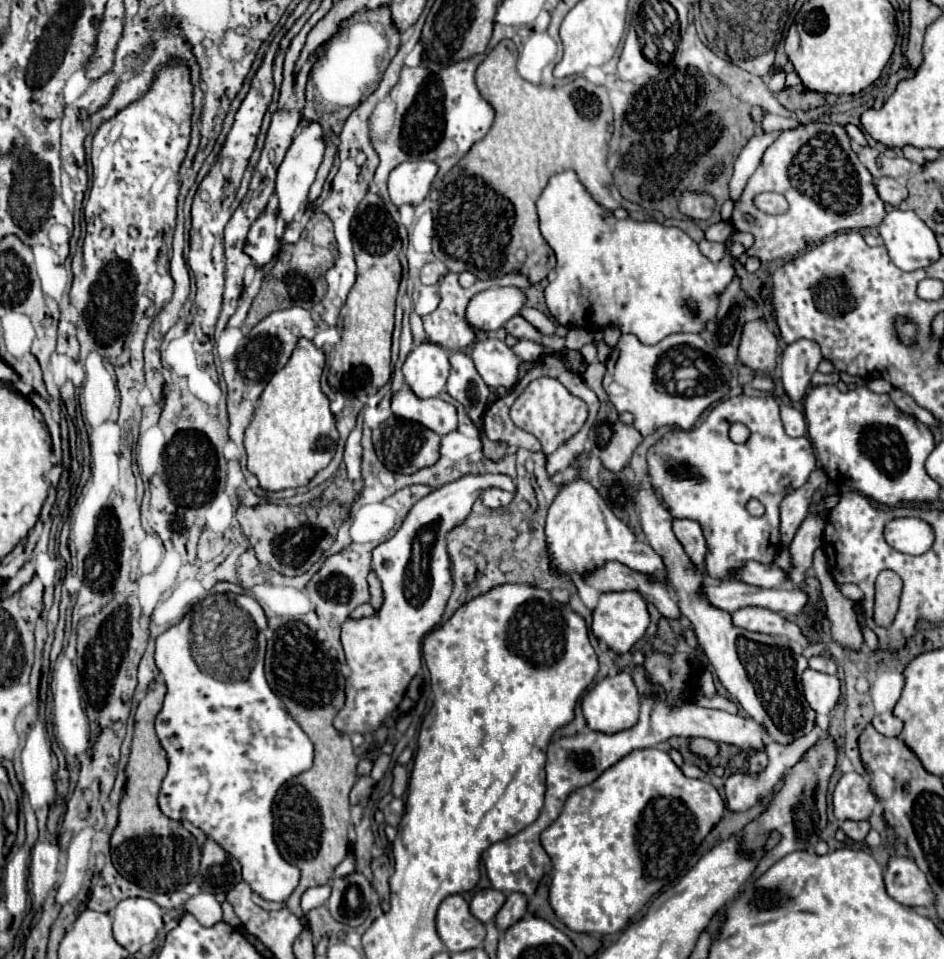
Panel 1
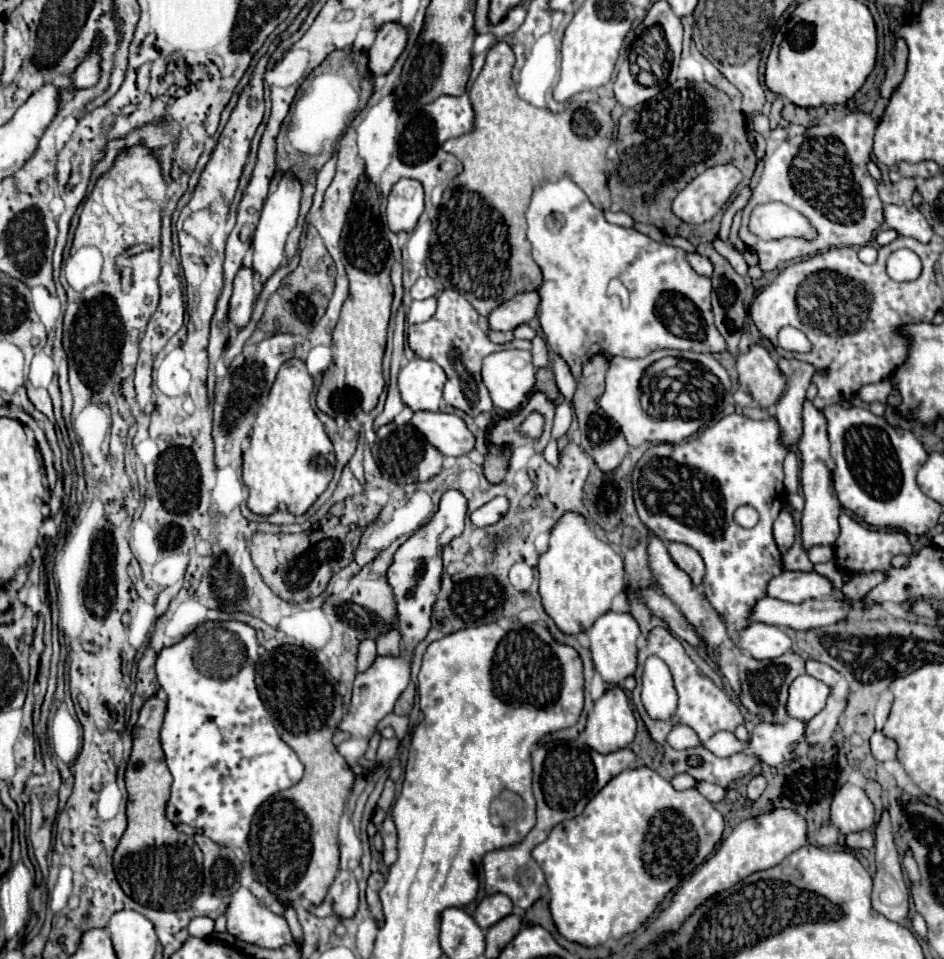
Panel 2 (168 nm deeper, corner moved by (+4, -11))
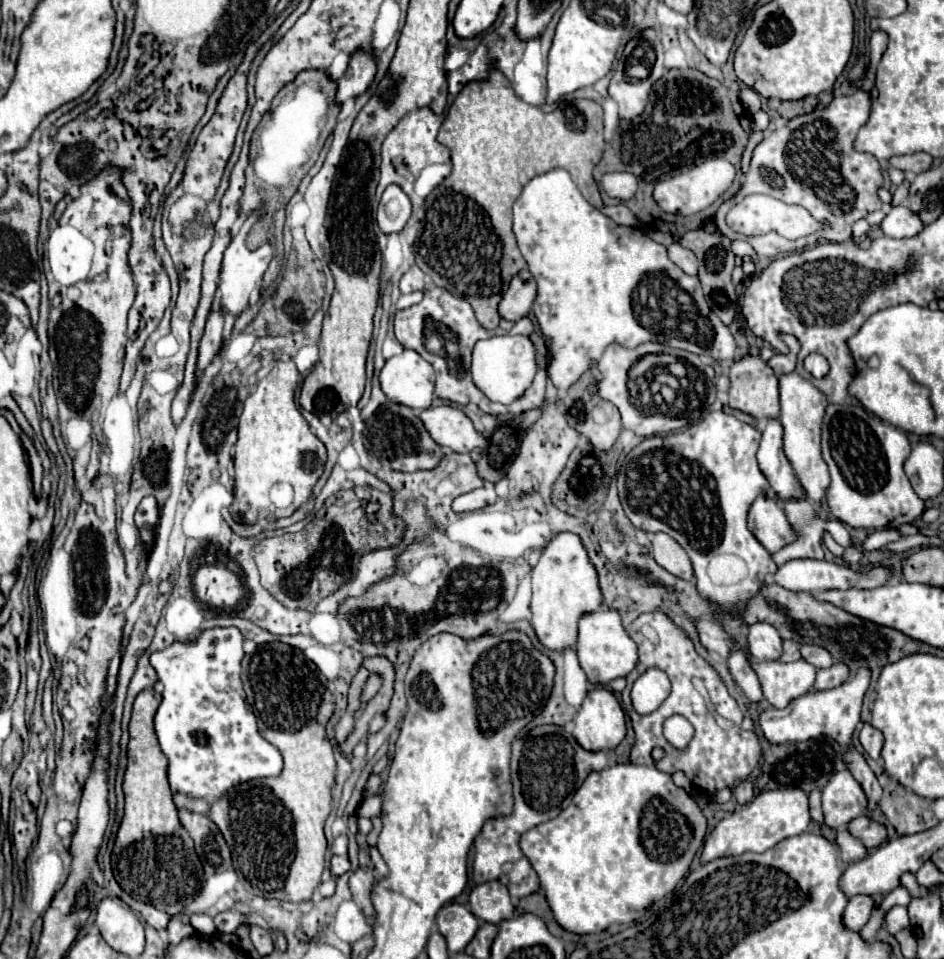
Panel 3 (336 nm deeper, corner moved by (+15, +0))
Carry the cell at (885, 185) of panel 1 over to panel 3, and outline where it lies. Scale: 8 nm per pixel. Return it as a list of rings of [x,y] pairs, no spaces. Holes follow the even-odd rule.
[[[896,205],[886,213],[880,227],[888,237],[914,237],[916,233],[920,233],[924,223],[908,207]]]

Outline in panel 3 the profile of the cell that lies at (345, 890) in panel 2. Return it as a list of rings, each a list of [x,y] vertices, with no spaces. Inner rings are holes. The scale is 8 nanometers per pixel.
[[[334,855],[332,861],[330,861],[330,869],[332,869],[334,875],[344,875],[344,873],[350,869],[350,861],[348,861],[348,857],[346,857],[346,855],[344,855],[344,857]]]

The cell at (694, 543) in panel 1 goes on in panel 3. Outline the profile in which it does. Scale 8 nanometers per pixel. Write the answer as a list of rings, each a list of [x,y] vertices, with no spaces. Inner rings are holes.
[[[656,533],[652,545],[654,545],[654,557],[664,569],[668,569],[672,575],[676,575],[680,579],[686,579],[686,581],[692,579],[690,557],[678,545],[678,541],[674,541],[666,533]]]

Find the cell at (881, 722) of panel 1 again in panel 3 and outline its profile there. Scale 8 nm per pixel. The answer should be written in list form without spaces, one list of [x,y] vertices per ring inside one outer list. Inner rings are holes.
[[[864,723],[862,731],[860,731],[860,743],[872,759],[880,759],[880,751],[882,751],[882,745],[884,745],[884,735],[878,729],[874,729],[870,723]]]

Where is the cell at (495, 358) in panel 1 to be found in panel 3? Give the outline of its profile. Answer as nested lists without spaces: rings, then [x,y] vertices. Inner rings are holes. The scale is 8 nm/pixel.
[[[524,335],[490,337],[474,345],[472,381],[490,401],[504,403],[504,405],[512,403],[516,397],[520,397],[530,387],[536,371],[538,367],[536,367],[536,357],[534,357],[534,345]]]

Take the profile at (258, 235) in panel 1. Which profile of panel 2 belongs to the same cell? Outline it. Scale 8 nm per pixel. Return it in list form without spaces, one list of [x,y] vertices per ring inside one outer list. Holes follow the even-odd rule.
[[[241,268],[233,282],[233,296],[229,300],[229,322],[241,330],[247,326],[253,312],[253,272]]]

